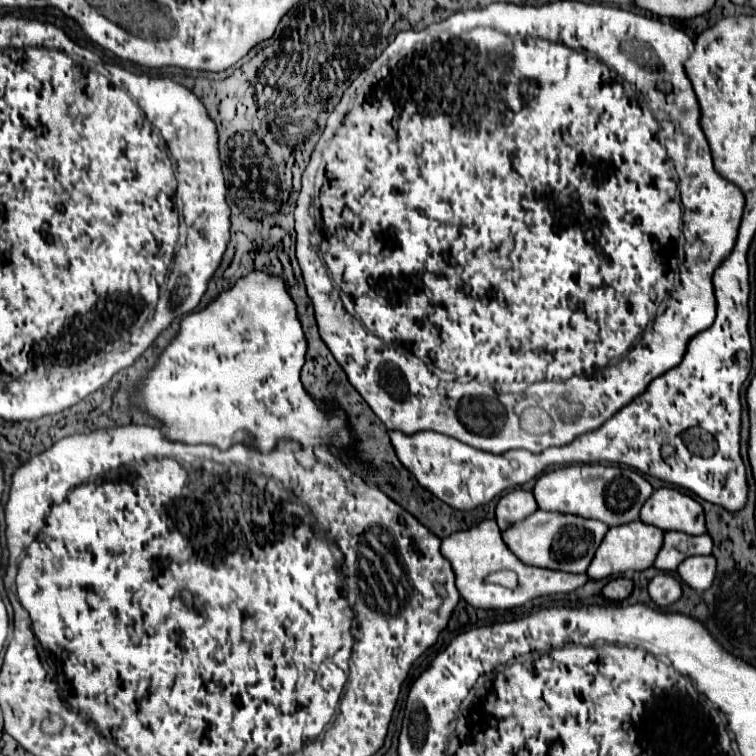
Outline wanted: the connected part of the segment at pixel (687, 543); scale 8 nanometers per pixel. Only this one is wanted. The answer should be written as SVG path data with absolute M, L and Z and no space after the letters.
M671 530L671 532L665 532L665 540L663 540L663 546L657 554L655 566L659 570L673 572L673 570L677 570L677 566L685 558L695 556L695 554L711 554L711 550L713 550L713 538L711 536L707 536L707 534L691 536L685 532Z

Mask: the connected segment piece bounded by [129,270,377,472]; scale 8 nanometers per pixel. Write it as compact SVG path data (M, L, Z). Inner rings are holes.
M251 270L247 276L239 278L233 288L223 290L203 310L191 312L181 320L177 336L157 356L157 362L147 370L145 378L135 382L133 390L129 392L129 404L157 418L161 422L163 436L171 442L211 444L219 450L227 450L233 444L247 444L257 452L267 454L275 450L281 440L289 438L301 446L295 456L307 470L311 470L317 462L313 454L315 446L335 446L349 462L357 464L361 470L377 470L371 462L359 456L355 448L355 440L359 438L351 428L347 412L337 406L327 406L331 410L326 412L317 408L313 396L301 384L299 376L305 364L305 354L307 338L297 314L297 306L287 292L285 280L275 274ZM235 400L241 402L239 408L235 408Z

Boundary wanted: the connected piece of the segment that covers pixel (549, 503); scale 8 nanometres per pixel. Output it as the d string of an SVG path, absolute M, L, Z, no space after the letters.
M573 464L543 474L535 488L535 500L541 510L567 512L587 518L603 520L609 526L627 524L639 518L643 502L651 496L651 484L631 466L605 466L605 464Z

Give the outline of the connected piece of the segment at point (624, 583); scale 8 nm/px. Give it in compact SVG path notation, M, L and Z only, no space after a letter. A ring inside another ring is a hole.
M615 578L603 588L603 596L609 600L623 600L631 594L633 590L633 580L629 578Z

